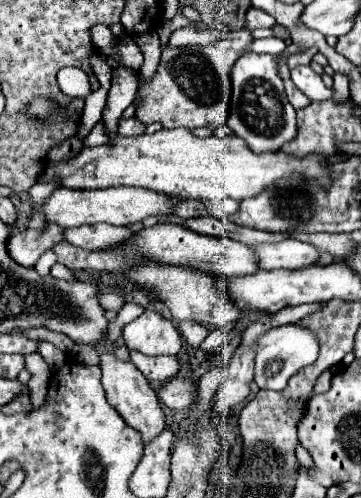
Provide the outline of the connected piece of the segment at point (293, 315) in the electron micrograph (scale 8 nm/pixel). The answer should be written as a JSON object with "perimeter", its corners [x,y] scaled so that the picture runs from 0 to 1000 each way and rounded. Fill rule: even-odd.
{"perimeter":[[[837,610],[837,614],[803,614],[803,618],[787,618],[776,627],[765,627],[759,635],[759,655],[776,655],[776,651],[798,651],[798,647],[825,647],[870,627],[886,627],[886,618],[898,618],[898,610]]]}

